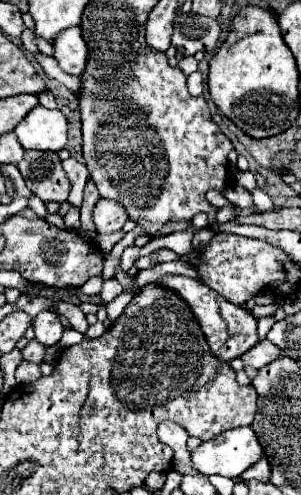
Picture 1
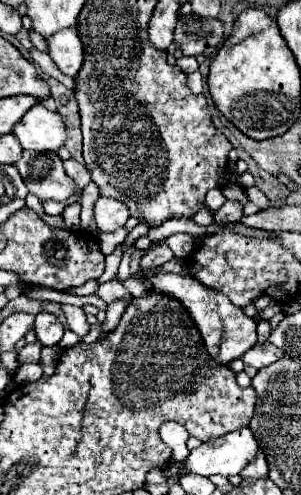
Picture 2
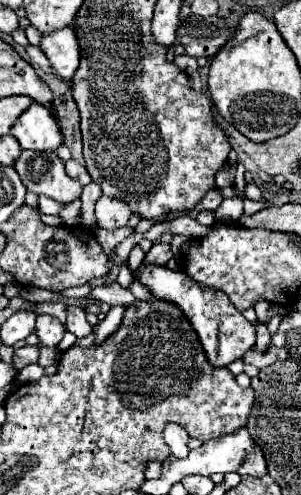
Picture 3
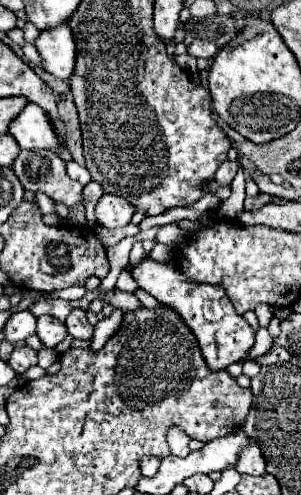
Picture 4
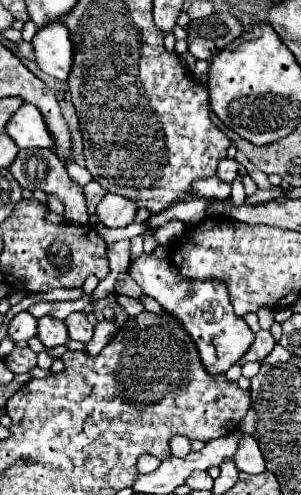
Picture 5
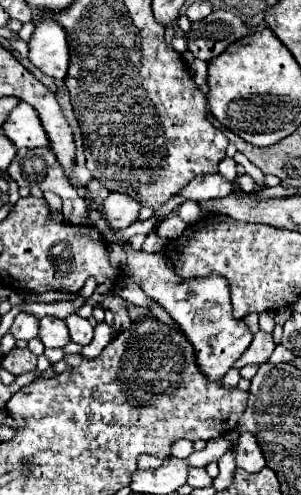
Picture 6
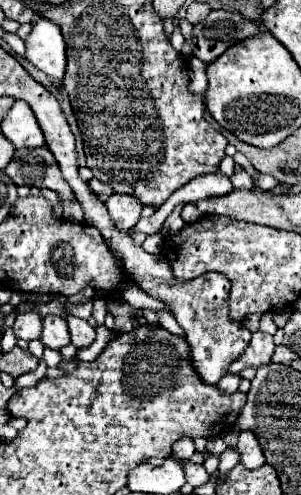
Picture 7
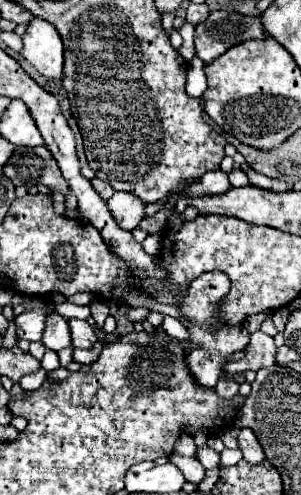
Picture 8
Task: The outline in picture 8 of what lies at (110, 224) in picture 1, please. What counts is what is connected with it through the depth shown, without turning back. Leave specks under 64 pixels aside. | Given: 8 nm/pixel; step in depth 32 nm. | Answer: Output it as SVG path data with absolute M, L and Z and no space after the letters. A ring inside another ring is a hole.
M114 192L106 204L112 212L112 218L122 230L134 230L144 218L144 202L128 192Z

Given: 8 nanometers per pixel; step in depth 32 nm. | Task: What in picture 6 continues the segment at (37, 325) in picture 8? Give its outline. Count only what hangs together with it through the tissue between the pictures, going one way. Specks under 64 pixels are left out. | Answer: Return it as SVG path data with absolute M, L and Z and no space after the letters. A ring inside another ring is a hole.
M20 312L10 328L10 334L16 338L16 340L30 340L30 338L36 338L38 336L38 318L34 318L32 314L26 314L26 312Z

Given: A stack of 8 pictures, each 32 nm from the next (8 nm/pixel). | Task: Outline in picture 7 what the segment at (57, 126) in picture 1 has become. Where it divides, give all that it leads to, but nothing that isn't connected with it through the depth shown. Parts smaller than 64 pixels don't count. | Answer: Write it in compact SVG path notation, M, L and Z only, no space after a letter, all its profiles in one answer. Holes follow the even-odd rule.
M16 100L8 116L2 124L2 134L16 146L16 148L36 148L46 146L44 132L32 112L32 108L24 100Z

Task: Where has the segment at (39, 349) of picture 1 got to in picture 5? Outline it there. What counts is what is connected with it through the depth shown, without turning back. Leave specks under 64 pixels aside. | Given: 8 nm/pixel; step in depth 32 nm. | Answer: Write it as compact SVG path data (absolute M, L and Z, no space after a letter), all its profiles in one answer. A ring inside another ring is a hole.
M28 346L26 348L14 348L12 354L6 358L6 366L14 374L24 374L36 366L36 352L32 352Z

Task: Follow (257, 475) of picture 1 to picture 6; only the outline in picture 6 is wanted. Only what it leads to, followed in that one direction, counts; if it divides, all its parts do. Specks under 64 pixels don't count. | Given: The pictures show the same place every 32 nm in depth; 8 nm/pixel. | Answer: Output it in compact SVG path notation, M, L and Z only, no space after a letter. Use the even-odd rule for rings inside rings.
M248 432L240 434L240 440L236 444L236 466L246 472L260 472L266 466L256 438Z

